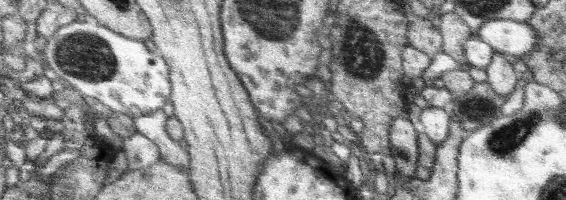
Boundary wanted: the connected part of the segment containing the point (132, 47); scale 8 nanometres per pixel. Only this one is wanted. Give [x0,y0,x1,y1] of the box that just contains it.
[43,19,172,118]

